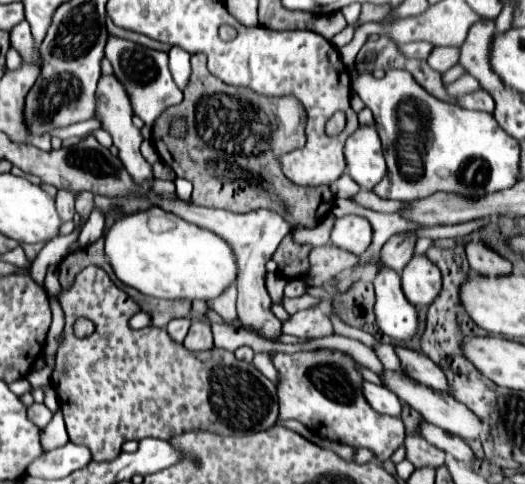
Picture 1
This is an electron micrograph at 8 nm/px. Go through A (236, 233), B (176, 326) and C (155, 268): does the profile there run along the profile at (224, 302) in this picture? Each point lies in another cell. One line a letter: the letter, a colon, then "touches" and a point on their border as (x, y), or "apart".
A: touches (235, 302)
B: apart
C: touches (222, 292)

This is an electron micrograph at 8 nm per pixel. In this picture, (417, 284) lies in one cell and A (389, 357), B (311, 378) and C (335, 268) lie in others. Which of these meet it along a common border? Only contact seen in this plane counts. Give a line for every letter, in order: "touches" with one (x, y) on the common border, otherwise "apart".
A: apart
B: apart
C: apart

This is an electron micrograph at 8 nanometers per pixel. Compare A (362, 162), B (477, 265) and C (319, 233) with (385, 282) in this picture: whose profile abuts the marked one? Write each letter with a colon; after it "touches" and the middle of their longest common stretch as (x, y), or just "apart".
A: apart
B: apart
C: apart

